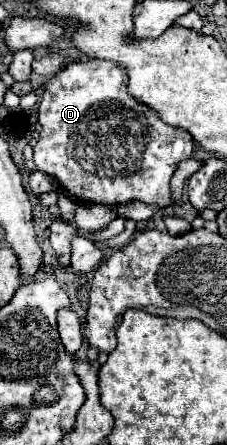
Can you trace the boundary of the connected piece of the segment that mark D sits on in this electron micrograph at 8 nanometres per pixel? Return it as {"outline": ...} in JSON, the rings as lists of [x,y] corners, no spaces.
{"outline":[[[87,60],[87,62],[73,62],[69,66],[65,66],[61,72],[57,72],[43,96],[41,96],[41,104],[39,104],[39,124],[43,126],[43,130],[39,132],[39,140],[35,144],[35,152],[33,152],[33,162],[37,166],[37,170],[49,174],[51,178],[55,178],[69,194],[73,194],[75,198],[79,198],[81,202],[87,202],[87,204],[103,204],[103,206],[119,206],[119,204],[129,204],[129,202],[135,202],[135,200],[141,200],[145,204],[159,204],[161,208],[173,204],[173,198],[171,198],[171,178],[173,178],[173,172],[177,170],[177,164],[181,160],[187,160],[191,158],[191,152],[193,152],[193,138],[187,134],[187,130],[179,130],[179,128],[173,128],[165,122],[159,120],[159,116],[143,106],[141,102],[137,102],[135,98],[131,98],[127,94],[127,74],[125,74],[125,68],[115,64],[115,62],[109,62],[109,60]]]}

